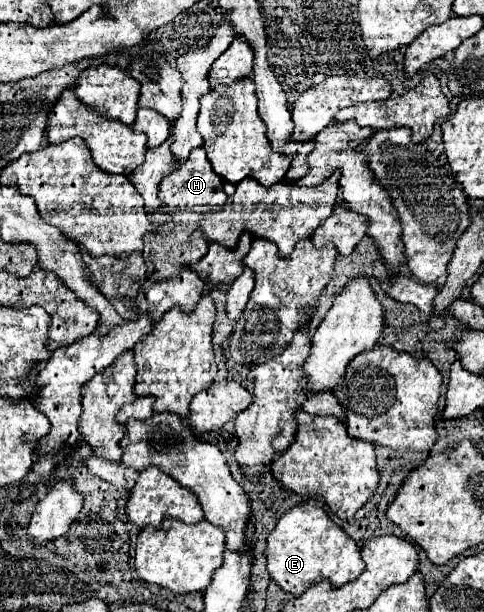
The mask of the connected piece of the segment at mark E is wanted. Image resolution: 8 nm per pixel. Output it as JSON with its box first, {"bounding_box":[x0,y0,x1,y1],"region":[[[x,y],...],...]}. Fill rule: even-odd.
{"bounding_box":[266,500,364,596],"region":[[[308,500],[278,520],[274,532],[268,536],[266,558],[272,580],[294,596],[300,596],[306,588],[322,580],[328,580],[332,588],[340,588],[364,570],[356,542],[330,520],[318,500]]]}

